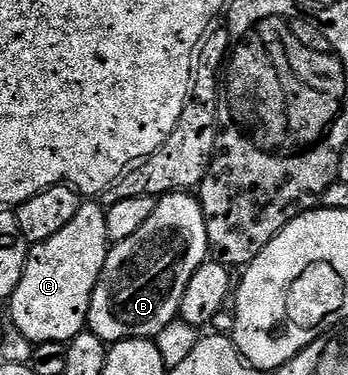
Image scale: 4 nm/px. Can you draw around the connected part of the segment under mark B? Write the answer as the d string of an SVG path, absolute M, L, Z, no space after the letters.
M173 191L170 195L162 196L162 198L156 202L149 221L145 221L145 225L141 225L141 229L137 229L137 233L133 233L133 237L125 237L125 241L114 244L114 246L108 250L107 260L103 266L103 271L99 274L99 280L97 281L95 292L91 298L91 308L87 314L87 327L94 335L101 337L103 342L108 345L119 343L122 339L155 339L167 325L177 319L179 306L183 300L183 294L189 285L189 281L193 277L193 273L197 273L197 269L200 265L208 262L208 259L209 248L207 246L207 234L205 233L205 217L203 216L203 207L199 204L198 198L196 198L194 194L185 191Z

